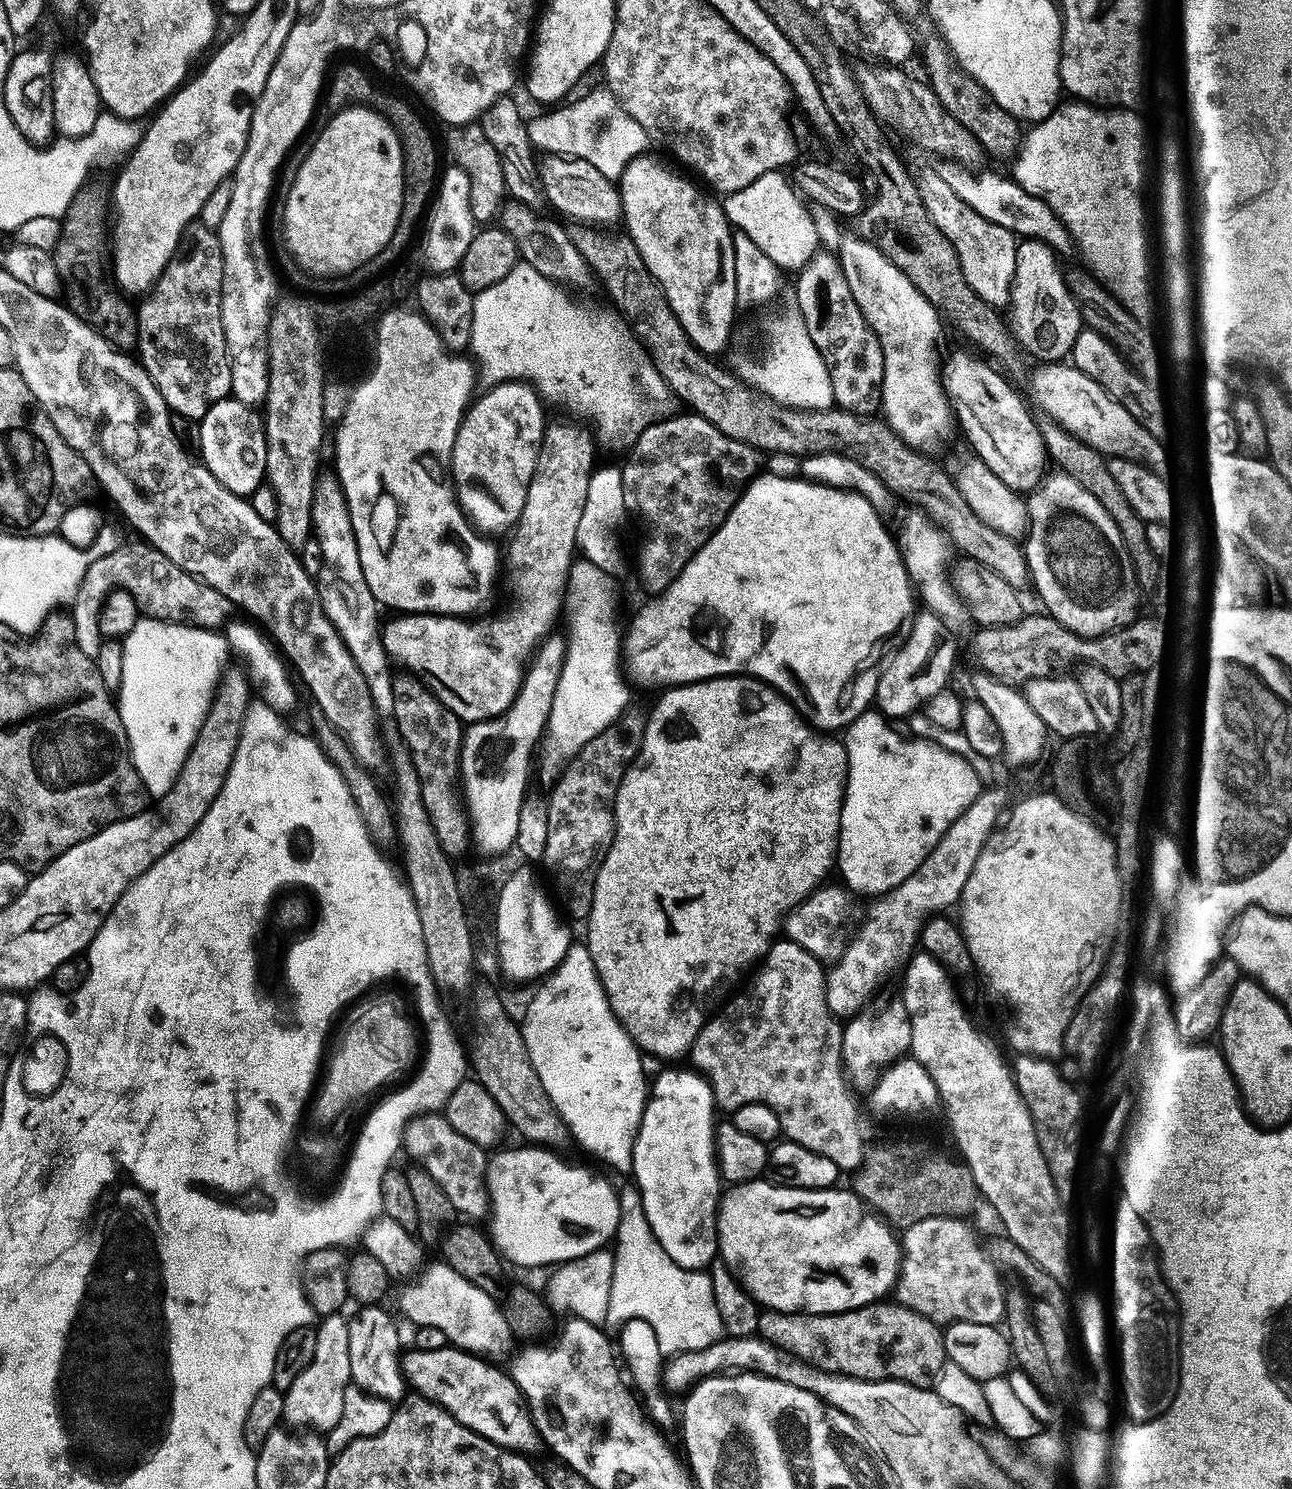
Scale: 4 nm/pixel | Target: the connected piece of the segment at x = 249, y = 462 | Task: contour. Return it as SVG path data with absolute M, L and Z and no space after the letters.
M240 398L219 400L208 407L208 413L199 421L200 452L202 463L208 468L210 474L221 482L228 491L241 497L251 497L254 490L258 490L265 483L267 473L268 439L265 436L265 421L261 413L255 412L248 404L243 404Z

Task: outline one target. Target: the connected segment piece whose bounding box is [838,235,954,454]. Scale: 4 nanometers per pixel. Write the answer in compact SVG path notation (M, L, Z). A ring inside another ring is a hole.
M845 235L840 241L838 259L844 267L850 294L854 294L858 310L862 310L870 330L880 343L884 363L882 412L886 423L911 448L919 448L925 454L931 453L931 448L951 438L952 424L954 428L954 408L945 381L940 381L938 344L942 317L936 307L916 289L905 269L896 265L870 241Z

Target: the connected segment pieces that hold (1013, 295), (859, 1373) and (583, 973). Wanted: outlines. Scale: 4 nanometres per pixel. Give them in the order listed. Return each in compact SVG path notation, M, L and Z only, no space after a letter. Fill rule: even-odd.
M1047 244L1038 245L1038 250L1032 258L1032 262L1036 262L1036 272L1034 272L1034 286L1032 290L1028 290L1028 284L1012 284L1010 289L1010 309L1012 308L1012 332L1015 343L1023 348L1030 356L1035 356L1039 361L1063 361L1065 357L1071 353L1075 346L1075 338L1070 332L1062 330L1058 326L1058 332L1050 330L1050 324L1044 320L1044 312L1048 312L1044 308L1042 302L1052 302L1050 298L1062 298L1066 291L1060 286L1059 280L1056 278L1054 264L1056 263L1054 254ZM1030 292L1030 294L1028 294ZM1058 334L1058 336L1056 336Z
M873 1302L859 1308L847 1308L843 1312L780 1312L764 1310L760 1313L759 1335L777 1348L791 1353L795 1359L812 1364L824 1373L839 1373L854 1379L901 1380L904 1384L928 1386L939 1377L946 1359L944 1333L941 1325L918 1314L912 1308L905 1308L899 1302Z
M569 943L568 952L565 953L560 964L539 981L538 987L540 989L533 994L532 1001L529 1002L528 1009L524 1012L524 1020L522 1019L524 1042L526 1050L529 1051L529 1060L533 1064L533 1068L537 1070L543 1086L548 1091L556 1108L562 1113L567 1124L575 1129L582 1127L584 1124L585 1140L598 1152L608 1151L612 1155L612 1164L618 1171L626 1172L626 1174L631 1173L632 1148L636 1145L636 1136L640 1133L640 1123L644 1117L644 1105L650 1095L650 1084L649 1081L644 1081L644 1064L640 1061L642 1059L640 1049L636 1047L634 1041L628 1036L628 1031L621 1026L618 1018L610 1010L610 1002L606 998L604 987L600 985L600 979L596 973L594 962L590 958L590 950L587 943Z

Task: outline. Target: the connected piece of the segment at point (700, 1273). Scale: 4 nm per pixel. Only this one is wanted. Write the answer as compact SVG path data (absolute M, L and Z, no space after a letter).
M635 1187L620 1188L620 1221L614 1237L609 1325L623 1326L628 1320L644 1319L653 1327L664 1354L705 1348L725 1335L718 1306L714 1306L712 1278L707 1271L685 1266L656 1241L648 1221L644 1197Z

